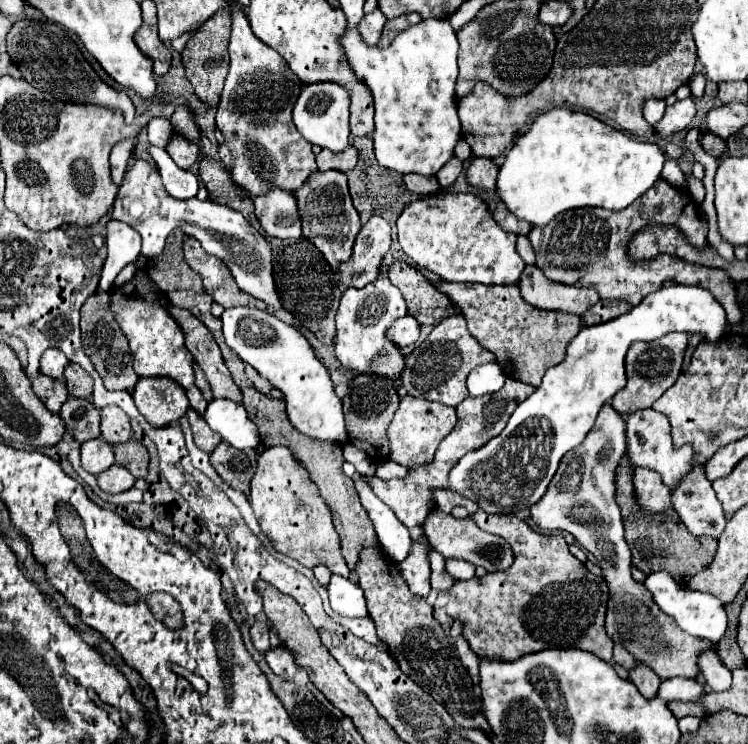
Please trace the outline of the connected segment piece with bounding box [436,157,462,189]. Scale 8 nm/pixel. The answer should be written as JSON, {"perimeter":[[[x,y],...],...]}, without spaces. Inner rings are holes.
{"perimeter":[[[452,157],[452,161],[448,161],[448,165],[444,165],[444,167],[436,173],[436,179],[438,179],[440,187],[448,189],[448,187],[456,181],[456,177],[460,175],[460,171],[462,171],[462,161],[456,159],[456,157]]]}

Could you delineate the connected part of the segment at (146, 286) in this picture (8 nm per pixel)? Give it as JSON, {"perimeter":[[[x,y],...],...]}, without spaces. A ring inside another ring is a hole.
{"perimeter":[[[136,273],[132,281],[112,291],[112,311],[118,325],[122,327],[124,335],[130,341],[134,371],[138,373],[138,377],[156,377],[156,375],[172,377],[178,385],[184,387],[190,399],[190,407],[202,415],[206,409],[206,399],[202,397],[200,389],[194,385],[192,355],[184,347],[184,335],[178,323],[168,315],[168,309],[160,303],[156,283],[152,283],[144,273]]]}

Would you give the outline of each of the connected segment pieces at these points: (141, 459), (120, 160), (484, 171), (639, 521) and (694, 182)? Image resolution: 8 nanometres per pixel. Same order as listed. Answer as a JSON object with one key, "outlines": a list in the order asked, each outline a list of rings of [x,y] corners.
{"outlines":[[[[128,439],[126,443],[118,443],[114,445],[114,453],[116,453],[116,465],[126,467],[136,479],[148,475],[148,451],[140,441]]],[[[124,139],[124,141],[120,141],[120,143],[116,143],[112,147],[110,165],[112,165],[112,179],[114,179],[116,185],[122,183],[122,177],[124,177],[124,171],[126,171],[126,163],[128,163],[132,153],[134,153],[134,141],[132,139]]],[[[554,107],[534,119],[528,131],[514,143],[499,171],[490,159],[474,159],[468,169],[468,181],[486,191],[494,191],[496,187],[510,213],[532,225],[546,225],[558,213],[576,207],[602,207],[612,211],[626,209],[636,197],[646,193],[660,179],[664,162],[665,157],[662,157],[658,145],[638,143],[630,135],[594,119],[588,113],[568,107]]],[[[622,459],[618,469],[616,469],[616,503],[622,511],[622,521],[624,521],[624,529],[626,529],[626,543],[632,549],[632,563],[634,567],[638,567],[642,573],[654,573],[654,571],[668,571],[678,583],[688,583],[688,579],[700,571],[704,571],[706,567],[712,565],[714,555],[716,555],[716,547],[718,543],[712,541],[712,537],[690,537],[690,533],[684,529],[684,523],[680,521],[676,511],[668,511],[668,513],[658,513],[652,515],[650,519],[644,519],[640,515],[640,507],[636,505],[634,499],[634,489],[632,489],[632,465],[628,459]]],[[[688,177],[686,179],[686,185],[688,185],[688,191],[690,191],[690,195],[692,195],[692,199],[700,205],[702,201],[704,201],[704,195],[706,195],[706,191],[704,191],[704,185],[702,185],[702,181],[700,179],[696,179],[696,177]]]]}

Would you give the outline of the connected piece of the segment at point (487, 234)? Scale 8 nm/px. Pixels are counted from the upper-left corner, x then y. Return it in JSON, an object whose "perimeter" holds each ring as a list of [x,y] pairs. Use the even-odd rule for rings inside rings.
{"perimeter":[[[448,193],[430,195],[426,199],[416,199],[404,207],[398,221],[398,241],[408,257],[412,257],[420,267],[436,273],[444,281],[458,283],[484,283],[484,285],[512,285],[518,283],[524,271],[524,261],[516,253],[516,235],[498,227],[488,211],[488,205],[480,195],[474,193]]]}

